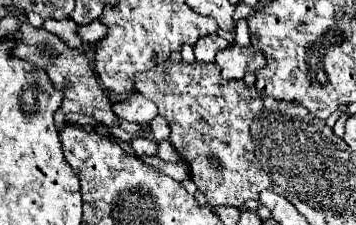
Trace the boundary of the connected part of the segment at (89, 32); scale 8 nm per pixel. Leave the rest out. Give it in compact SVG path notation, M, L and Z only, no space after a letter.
M95 19L87 26L78 27L76 33L80 35L83 42L93 43L106 35L107 28L102 24L100 19Z

